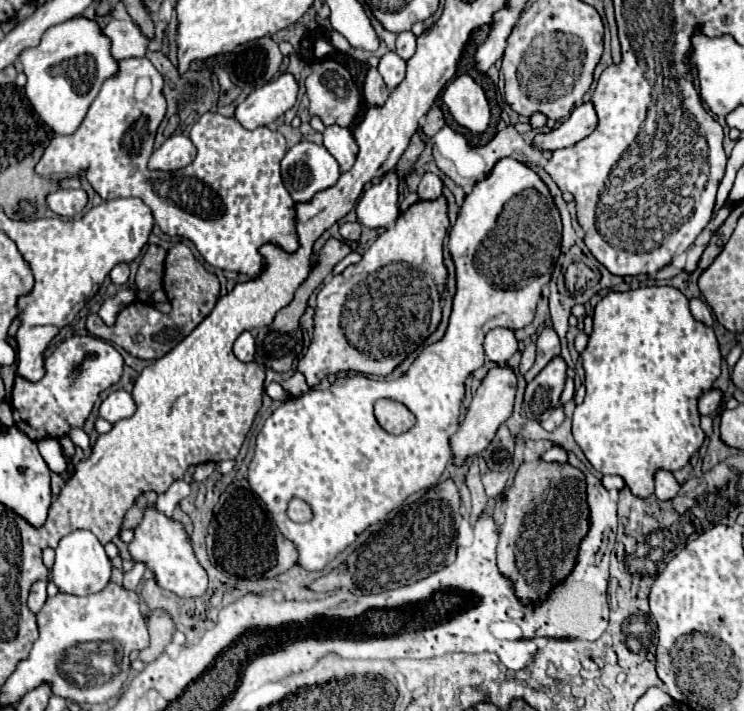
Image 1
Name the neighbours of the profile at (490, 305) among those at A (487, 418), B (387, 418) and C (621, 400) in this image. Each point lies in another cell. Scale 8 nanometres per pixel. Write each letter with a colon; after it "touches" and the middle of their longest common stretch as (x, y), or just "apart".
A: touches (449, 441)
B: touches (396, 401)
C: apart

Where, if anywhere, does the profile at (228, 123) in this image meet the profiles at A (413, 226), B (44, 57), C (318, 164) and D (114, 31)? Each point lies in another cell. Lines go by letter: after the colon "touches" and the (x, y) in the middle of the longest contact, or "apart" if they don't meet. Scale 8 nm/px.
A: apart
B: touches (90, 104)
C: touches (282, 180)
D: touches (133, 56)

